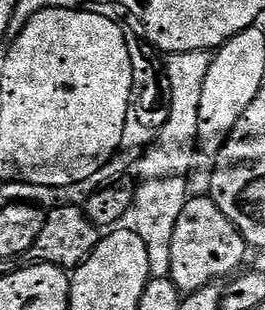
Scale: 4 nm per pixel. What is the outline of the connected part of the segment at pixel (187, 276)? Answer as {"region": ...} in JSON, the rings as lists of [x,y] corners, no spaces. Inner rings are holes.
{"region":[[[209,195],[190,196],[172,233],[172,266],[169,279],[183,294],[198,292],[210,284],[218,284],[233,277],[243,267],[242,259],[248,253],[245,238],[216,206]],[[226,276],[226,277],[225,277]],[[223,279],[223,280],[222,280]]]}

